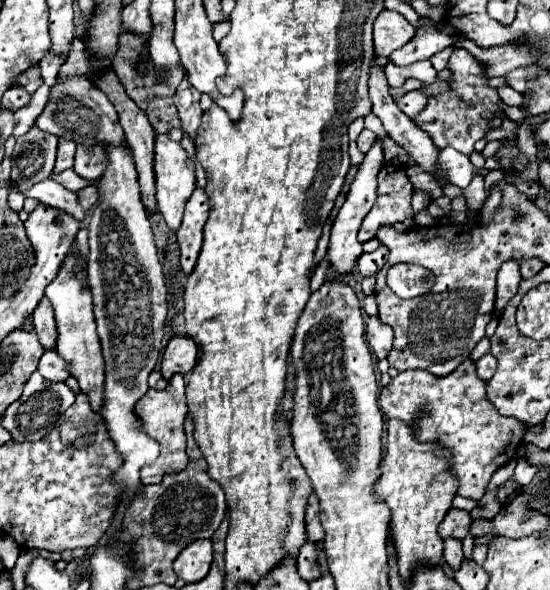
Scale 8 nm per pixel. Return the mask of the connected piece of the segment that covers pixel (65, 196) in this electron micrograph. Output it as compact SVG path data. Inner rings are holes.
M43 180L43 182L35 184L31 190L23 192L23 194L41 200L45 206L63 210L63 212L71 214L71 216L73 216L75 220L79 220L79 222L85 220L85 210L79 206L77 192L67 190L65 186L61 186L61 184L55 182L55 180Z

